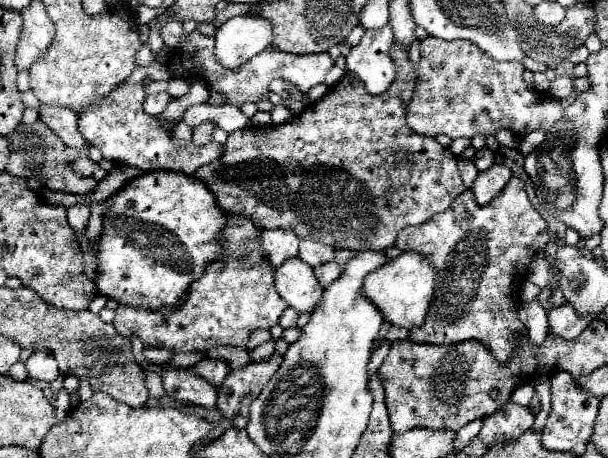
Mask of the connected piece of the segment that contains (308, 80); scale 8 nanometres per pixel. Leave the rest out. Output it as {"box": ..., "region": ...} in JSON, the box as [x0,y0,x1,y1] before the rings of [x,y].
{"box":[171,30,333,106],"region":[[[197,30],[185,34],[183,42],[175,50],[171,50],[171,60],[175,60],[175,62],[179,60],[185,66],[189,80],[201,80],[209,90],[219,92],[223,96],[223,100],[233,106],[241,106],[245,102],[257,104],[259,100],[263,100],[263,96],[269,94],[269,84],[275,78],[285,78],[285,80],[293,82],[301,92],[309,92],[309,88],[313,88],[325,80],[325,74],[333,66],[333,60],[327,52],[289,54],[289,52],[279,52],[279,50],[271,48],[271,50],[263,50],[261,54],[249,58],[249,62],[245,62],[243,66],[229,70],[223,64],[219,64],[215,58],[215,38],[203,36]]]}

